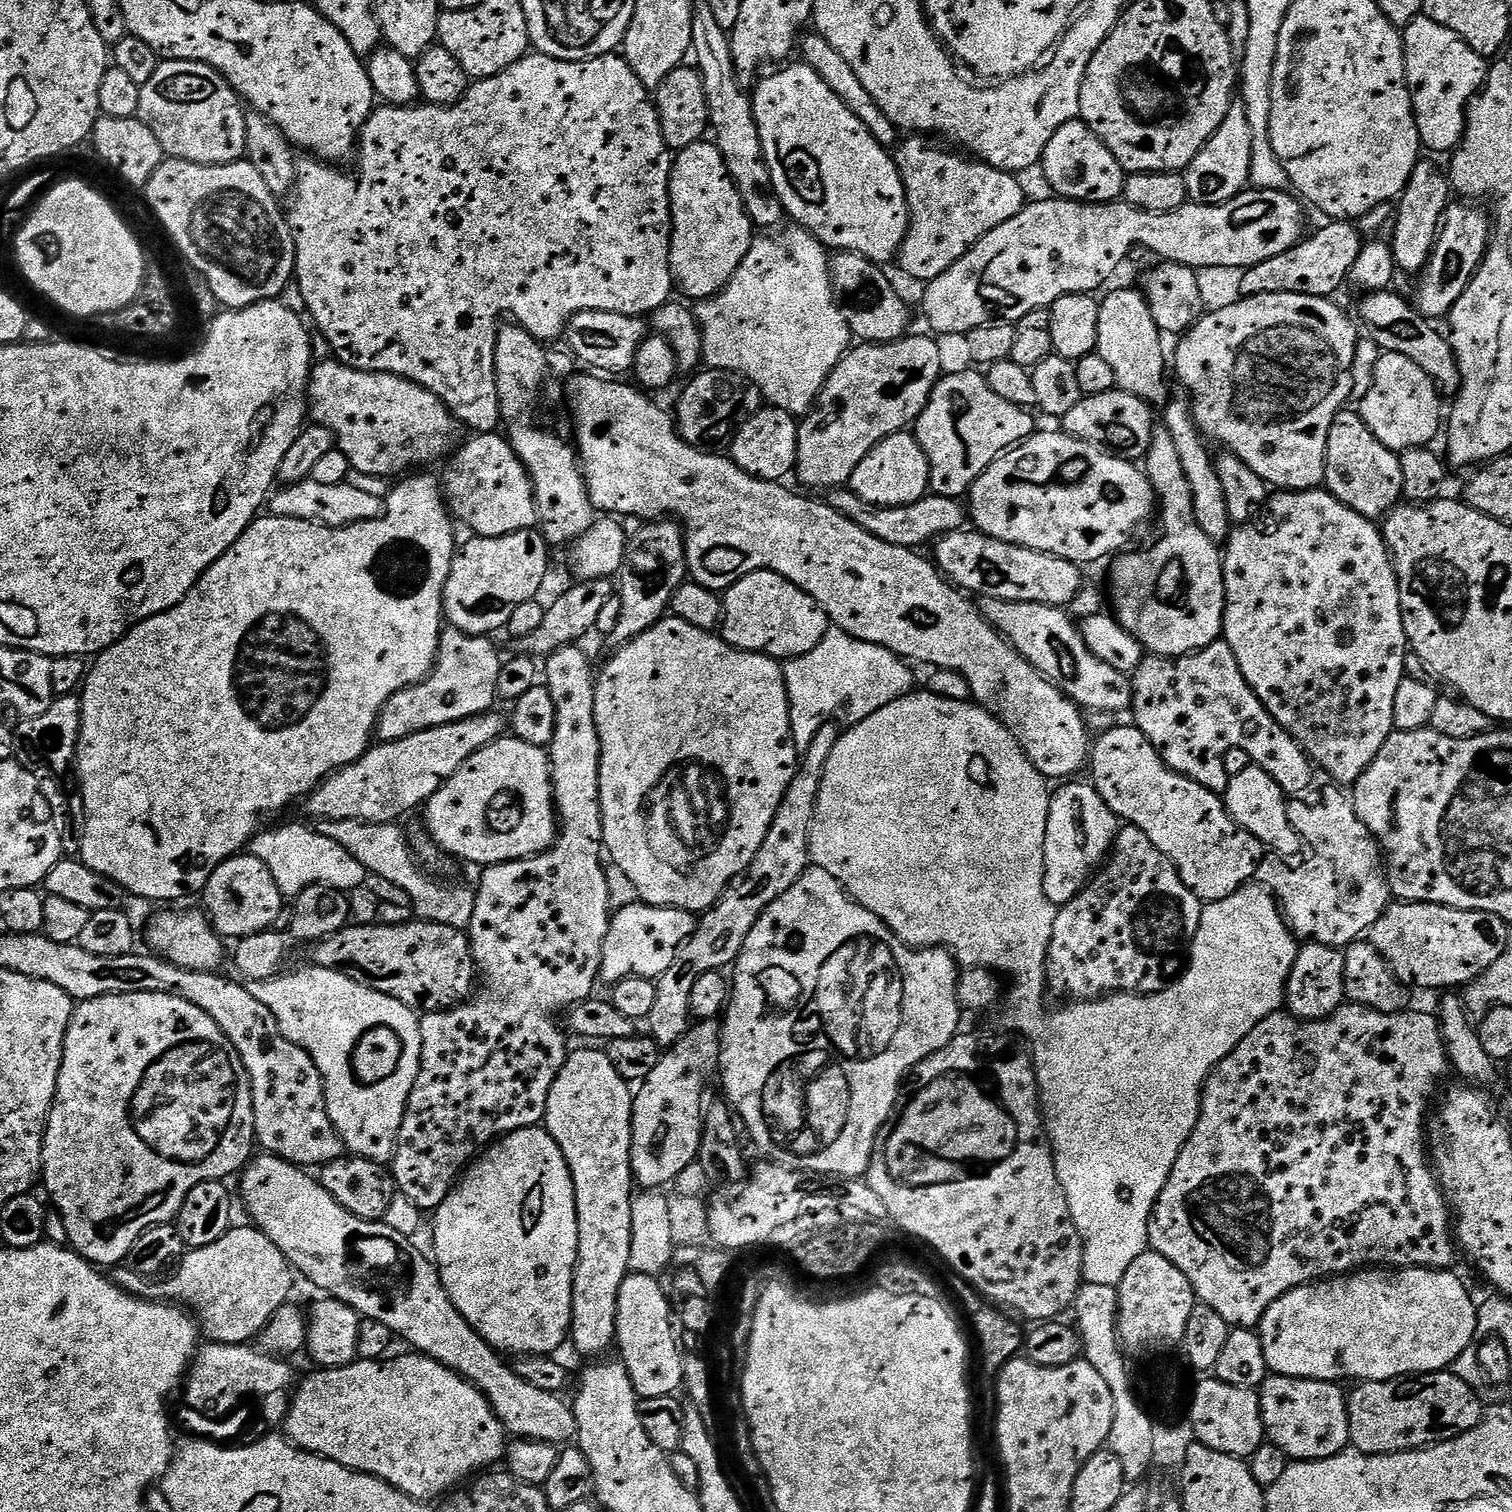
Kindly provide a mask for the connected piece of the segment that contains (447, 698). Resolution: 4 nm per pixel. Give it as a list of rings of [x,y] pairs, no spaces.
[[[445,627],[440,634],[440,650],[436,653],[432,671],[417,684],[390,697],[376,721],[375,735],[384,742],[401,740],[427,728],[453,724],[493,711],[495,704],[492,703],[498,700],[496,691],[502,655],[492,640],[495,639],[471,636],[457,628]]]

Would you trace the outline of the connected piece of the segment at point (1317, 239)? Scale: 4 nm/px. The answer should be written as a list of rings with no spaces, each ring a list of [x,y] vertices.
[[[1328,222],[1325,228],[1317,230],[1313,236],[1305,235],[1300,243],[1258,266],[1247,269],[1242,281],[1241,294],[1306,294],[1307,296],[1335,297],[1335,292],[1346,284],[1350,270],[1360,253],[1361,233],[1352,222]]]

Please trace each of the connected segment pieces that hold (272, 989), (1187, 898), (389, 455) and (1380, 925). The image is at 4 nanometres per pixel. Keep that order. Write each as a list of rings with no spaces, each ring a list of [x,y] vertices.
[[[307,967],[289,976],[281,974],[271,976],[269,980],[244,980],[243,986],[270,1010],[270,1014],[274,1014],[285,1038],[306,1050],[314,1066],[318,1066],[324,1079],[326,1110],[345,1149],[353,1156],[387,1165],[396,1151],[396,1139],[406,1114],[410,1090],[414,1090],[414,1082],[418,1082],[422,1062],[420,1016],[402,1002],[378,990],[370,990],[333,968]]]
[[[1131,826],[1119,829],[1110,859],[1089,880],[1088,885],[1069,904],[1063,905],[1054,918],[1054,934],[1044,965],[1051,995],[1094,1000],[1117,992],[1147,994],[1160,992],[1181,975],[1186,953],[1198,934],[1204,904],[1176,873],[1176,865],[1142,834]]]
[[[335,358],[327,359],[313,367],[312,378],[308,381],[310,416],[319,427],[332,432],[335,447],[346,454],[355,471],[367,476],[400,478],[413,470],[423,469],[420,468],[423,464],[443,461],[449,455],[450,449],[457,443],[458,421],[434,393],[401,376],[363,372],[341,364]]]
[[[1411,902],[1389,903],[1370,930],[1374,950],[1386,958],[1396,977],[1413,989],[1456,990],[1456,987],[1471,984],[1502,958],[1508,939],[1509,925],[1489,912],[1467,912],[1441,904]]]

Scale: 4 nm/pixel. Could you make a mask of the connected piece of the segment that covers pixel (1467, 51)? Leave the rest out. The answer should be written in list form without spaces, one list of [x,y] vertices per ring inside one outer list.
[[[1425,16],[1414,18],[1402,32],[1404,38],[1404,77],[1408,83],[1408,93],[1412,99],[1412,113],[1416,115],[1416,125],[1420,135],[1420,143],[1432,152],[1451,153],[1460,147],[1464,138],[1466,109],[1472,97],[1484,87],[1488,78],[1489,61],[1479,56],[1454,30],[1446,30],[1446,26],[1438,26]]]

